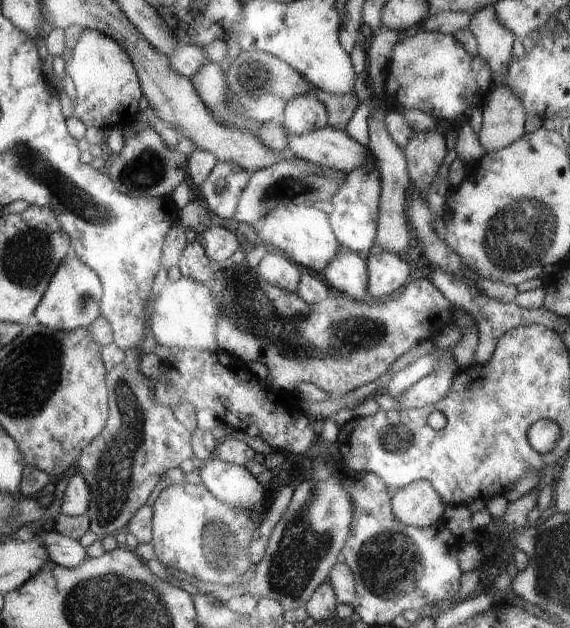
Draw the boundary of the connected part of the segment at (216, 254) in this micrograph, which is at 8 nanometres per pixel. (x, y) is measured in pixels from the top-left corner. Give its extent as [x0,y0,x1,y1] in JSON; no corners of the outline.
[197,226,243,263]

